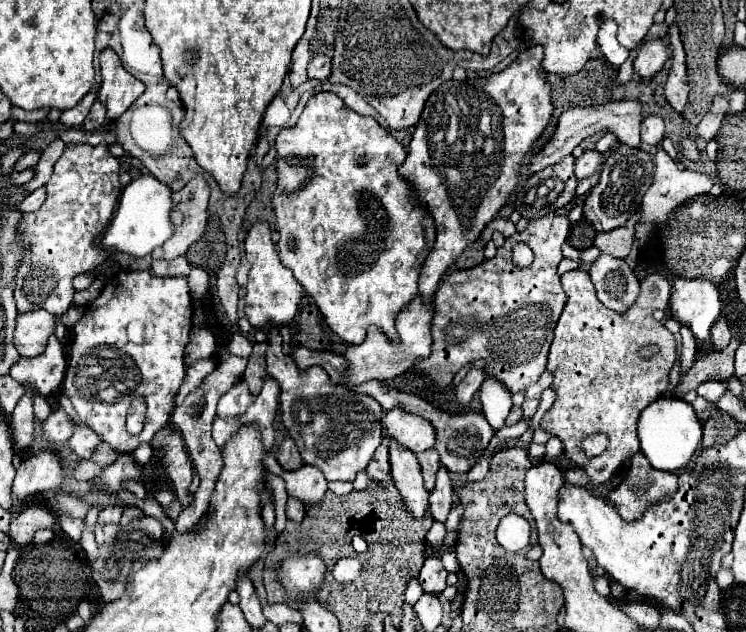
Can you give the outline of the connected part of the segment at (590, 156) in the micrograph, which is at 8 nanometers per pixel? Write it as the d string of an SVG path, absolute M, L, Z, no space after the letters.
M591 150L591 152L583 152L583 156L579 156L575 160L575 176L577 178L587 178L593 172L597 172L597 166L601 164L601 154Z

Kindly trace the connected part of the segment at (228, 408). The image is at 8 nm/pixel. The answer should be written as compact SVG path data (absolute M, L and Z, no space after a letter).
M239 380L237 384L233 384L221 398L217 404L217 414L223 418L229 416L239 416L245 412L245 408L249 408L253 404L253 396L245 384L245 380Z

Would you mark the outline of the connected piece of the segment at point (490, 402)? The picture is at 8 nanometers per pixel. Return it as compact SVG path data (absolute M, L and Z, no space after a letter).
M485 378L479 388L479 400L481 400L481 412L491 424L491 428L505 426L505 418L513 406L511 402L511 390L501 380Z

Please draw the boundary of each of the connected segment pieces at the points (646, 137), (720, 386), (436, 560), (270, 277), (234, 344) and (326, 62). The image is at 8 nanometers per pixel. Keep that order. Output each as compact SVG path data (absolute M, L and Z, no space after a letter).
M647 116L641 124L641 140L655 146L663 140L663 134L665 134L665 124L659 116Z
M703 382L697 388L697 394L703 396L707 402L717 402L723 396L725 390L727 390L727 384L725 382Z
M429 556L419 572L419 584L423 592L427 594L441 594L445 590L445 580L447 580L447 570L441 564L439 556Z
M255 222L245 238L245 256L251 262L247 296L245 296L245 316L257 328L269 328L275 324L285 324L295 318L303 298L303 286L295 280L289 268L283 268L275 242L271 240L271 226L267 222Z
M233 334L231 342L229 342L229 352L237 354L237 356L249 356L251 354L249 338L243 336L243 334Z
M313 54L309 68L307 68L307 76L315 78L315 80L327 80L331 74L331 60L325 54Z

